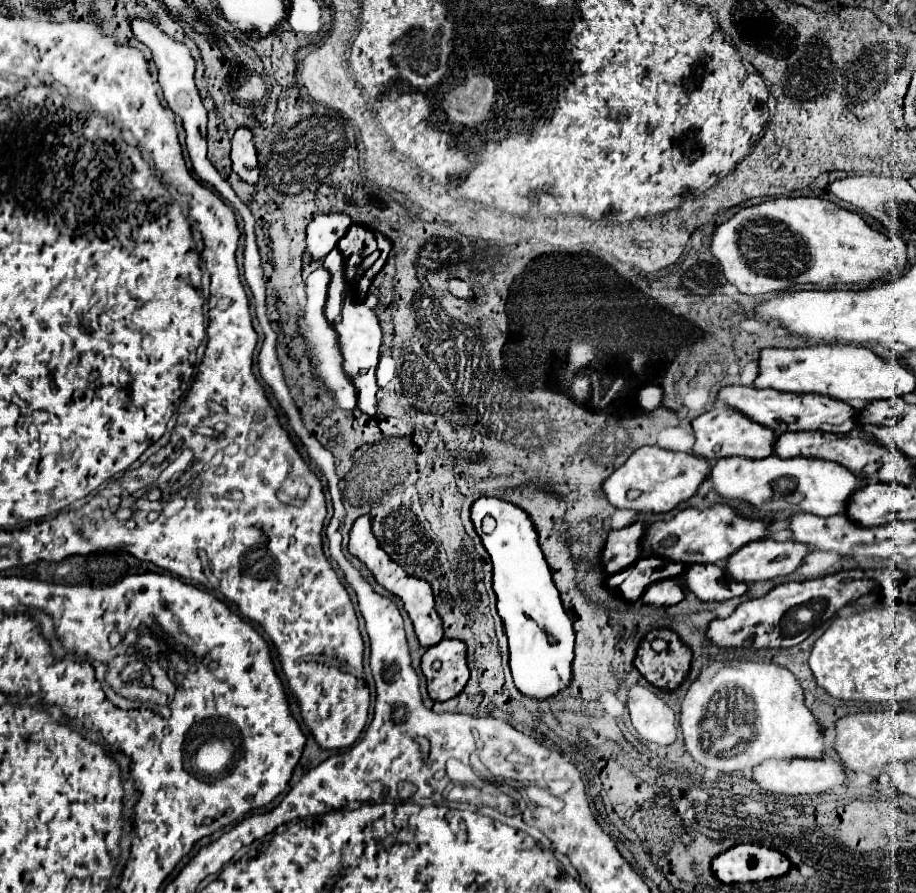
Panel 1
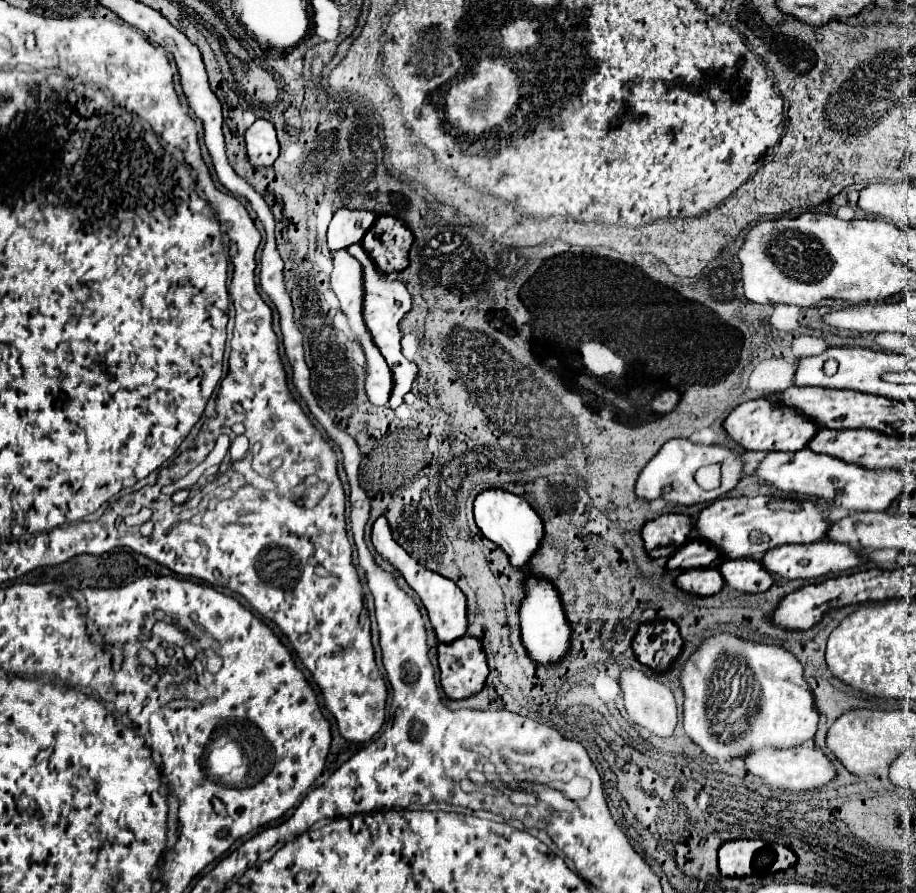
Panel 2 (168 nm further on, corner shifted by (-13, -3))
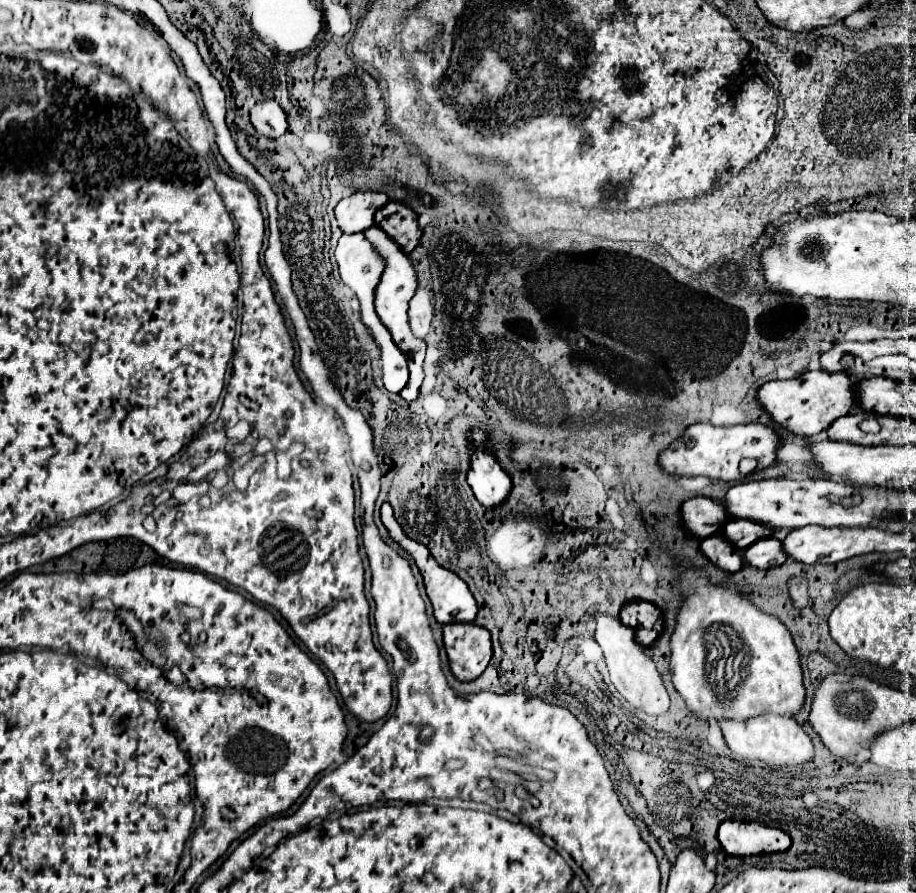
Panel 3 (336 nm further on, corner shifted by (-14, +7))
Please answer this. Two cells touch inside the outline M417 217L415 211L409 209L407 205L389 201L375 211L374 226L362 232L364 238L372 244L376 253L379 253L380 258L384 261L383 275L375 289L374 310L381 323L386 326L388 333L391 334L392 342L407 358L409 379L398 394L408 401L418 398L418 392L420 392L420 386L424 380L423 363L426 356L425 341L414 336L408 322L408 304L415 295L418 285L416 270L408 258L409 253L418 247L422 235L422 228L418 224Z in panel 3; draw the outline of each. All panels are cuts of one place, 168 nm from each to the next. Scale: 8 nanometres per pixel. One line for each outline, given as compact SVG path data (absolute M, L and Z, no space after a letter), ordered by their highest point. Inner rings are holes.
M389 201L375 211L374 225L383 230L409 255L418 247L422 235L422 228L418 224L417 217L415 211L409 209L407 205Z
M374 225L362 232L362 234L364 238L372 244L376 253L379 253L380 258L384 261L383 275L380 278L379 285L376 287L374 294L375 313L379 316L381 323L386 326L388 333L391 334L392 342L403 352L408 362L409 379L406 386L404 386L398 394L400 394L404 400L414 401L418 398L418 392L420 392L420 386L424 380L423 363L426 356L425 341L414 336L408 322L408 304L411 298L413 298L413 295L415 295L418 285L416 270L412 262L410 262L407 253L405 253L396 242L393 242L383 230Z

